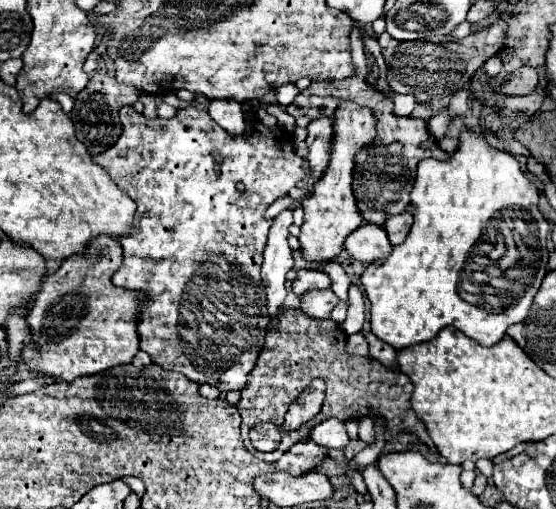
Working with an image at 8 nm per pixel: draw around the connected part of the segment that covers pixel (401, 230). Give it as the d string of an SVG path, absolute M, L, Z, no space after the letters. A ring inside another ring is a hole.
M403 212L403 214L397 214L397 216L387 218L385 230L387 230L389 240L391 240L393 246L401 244L407 238L407 234L411 230L411 224L413 224L413 216L409 212Z

